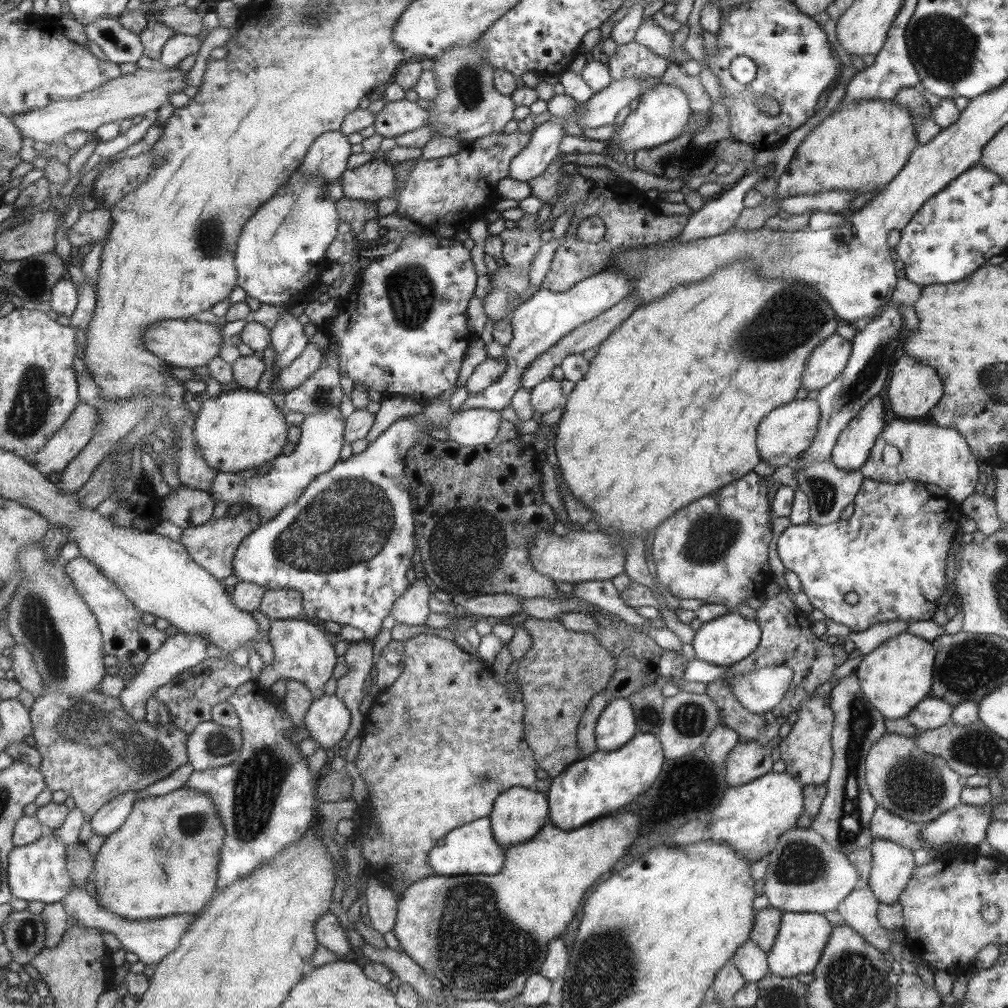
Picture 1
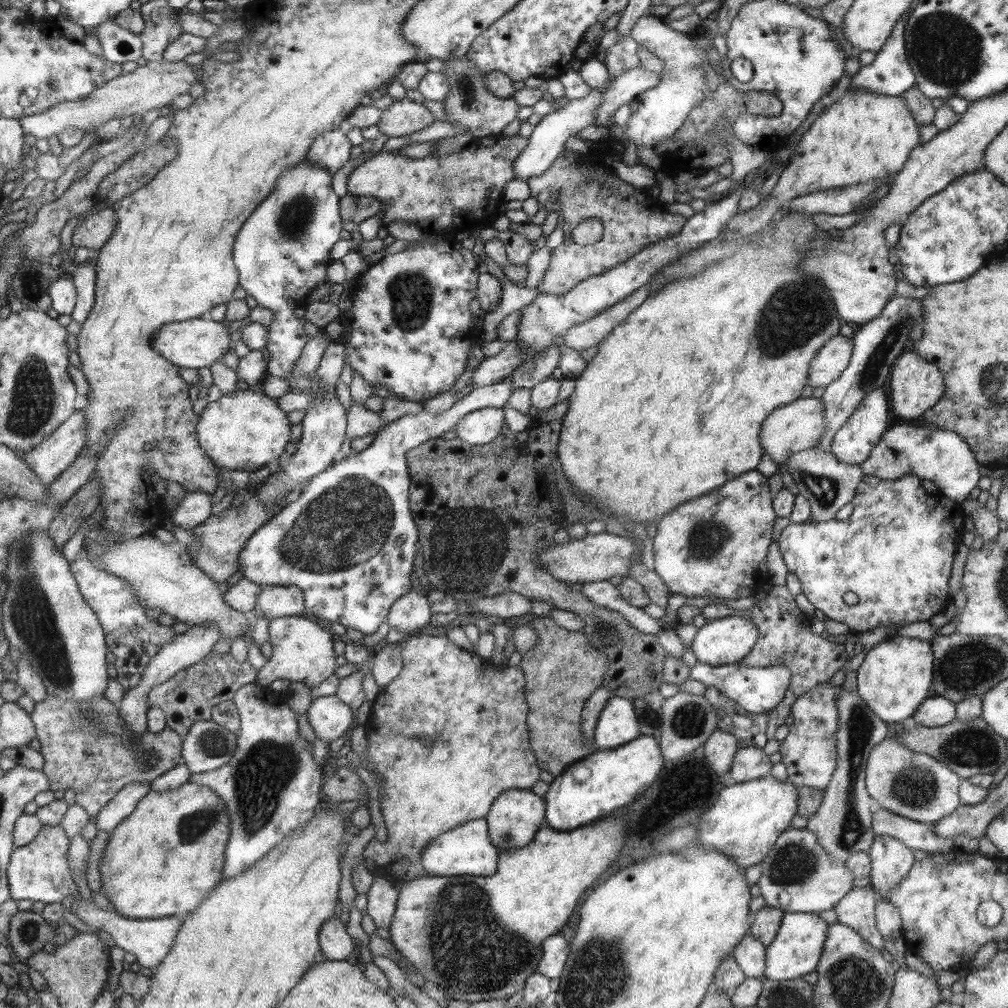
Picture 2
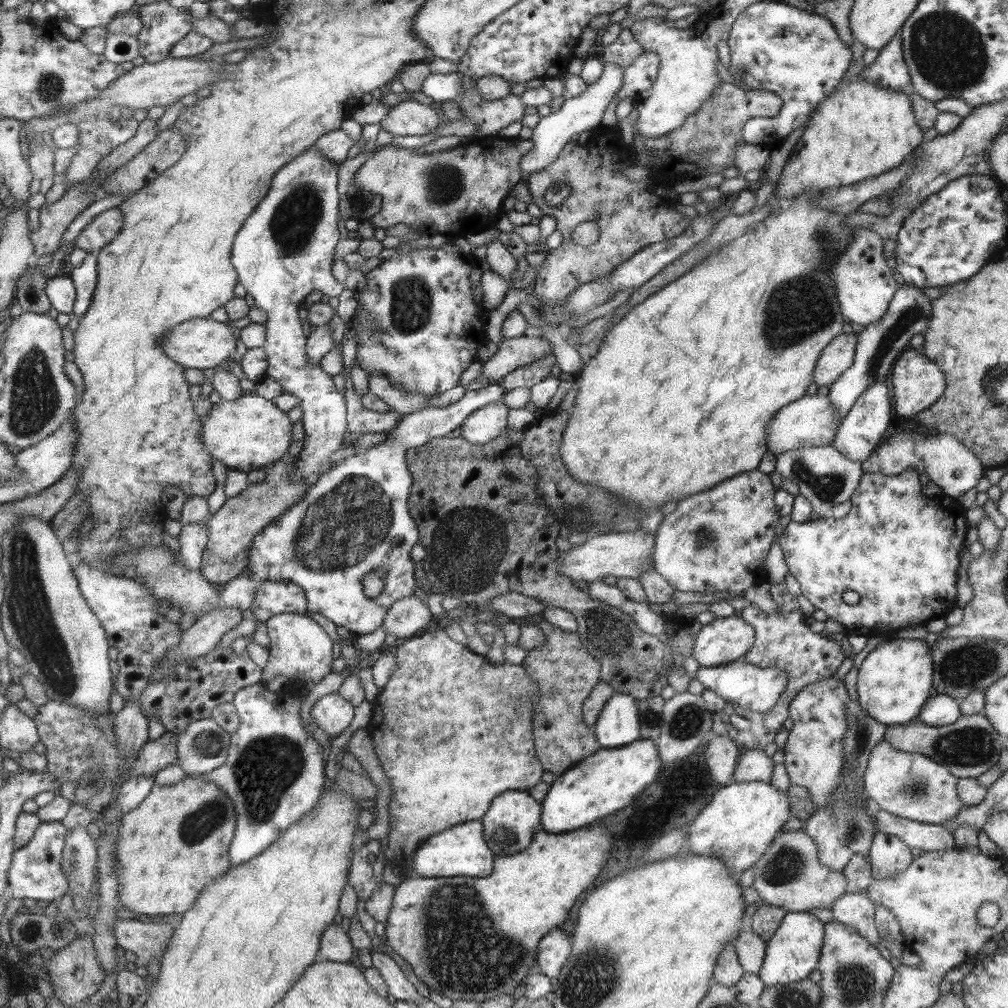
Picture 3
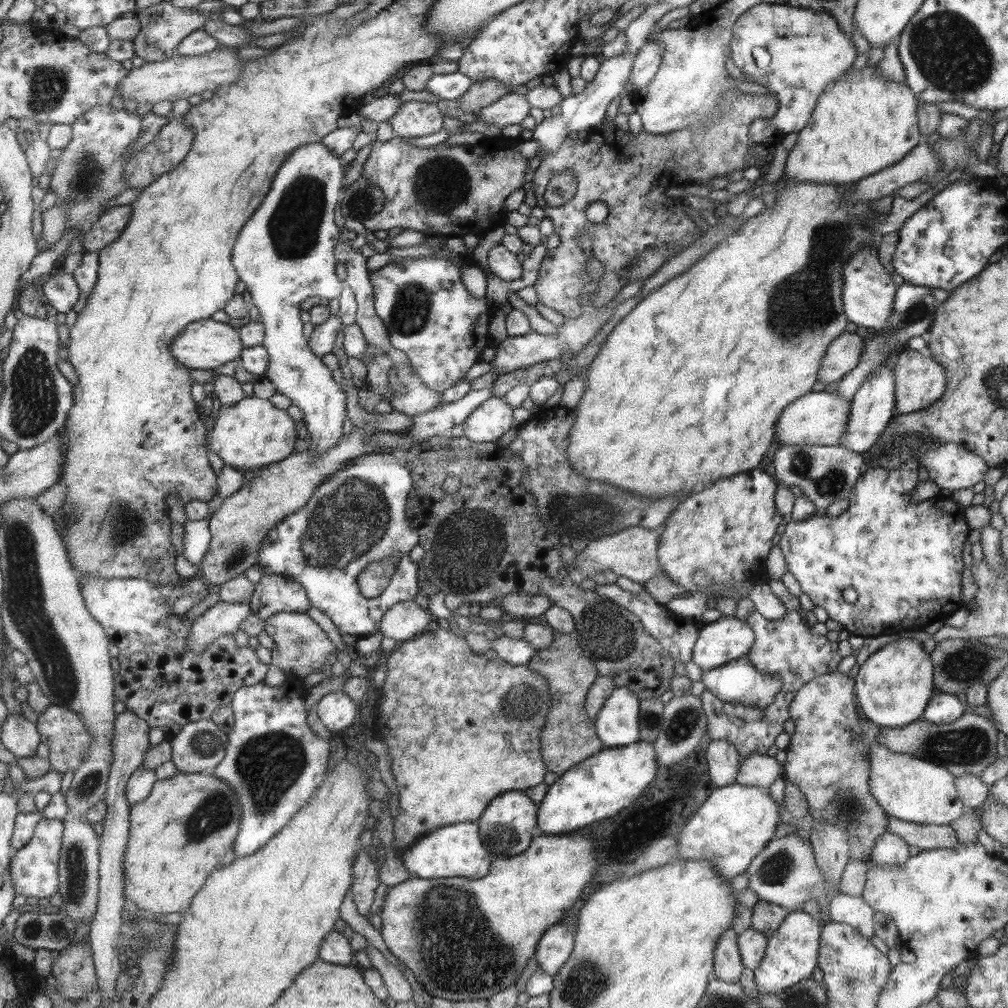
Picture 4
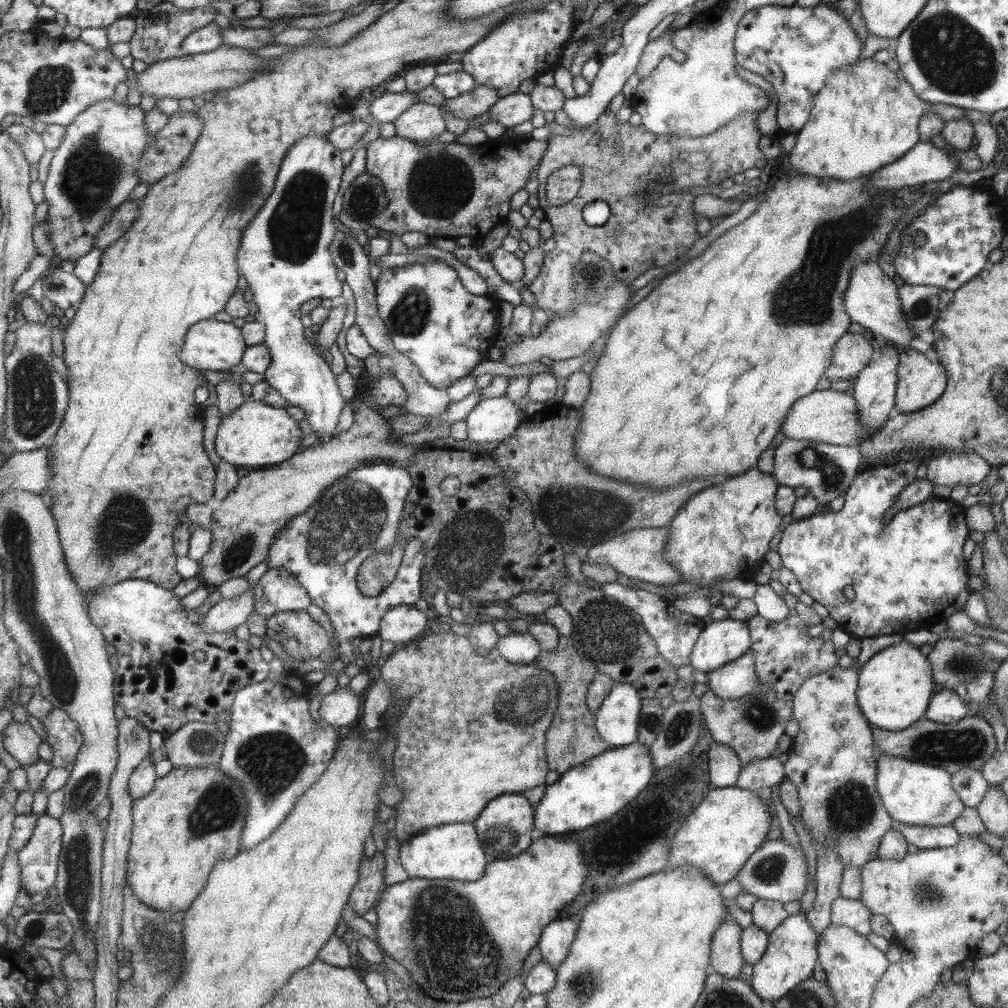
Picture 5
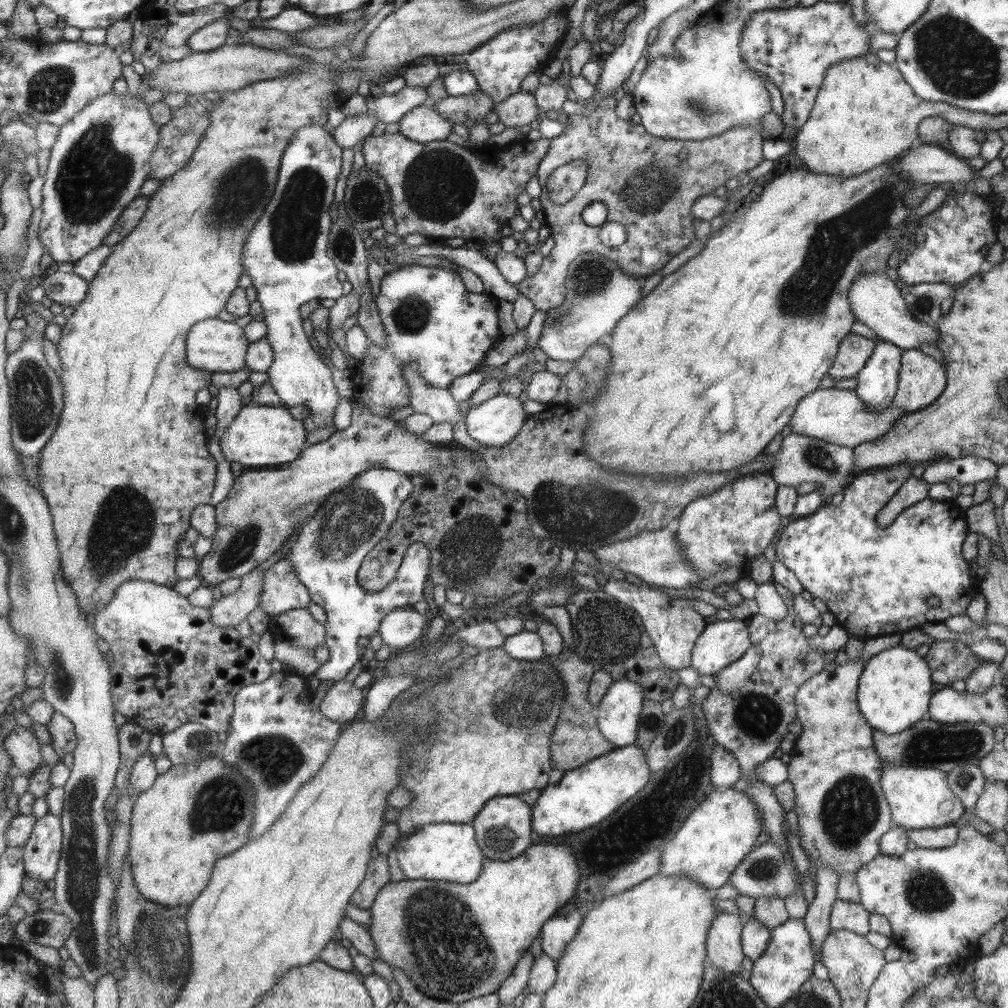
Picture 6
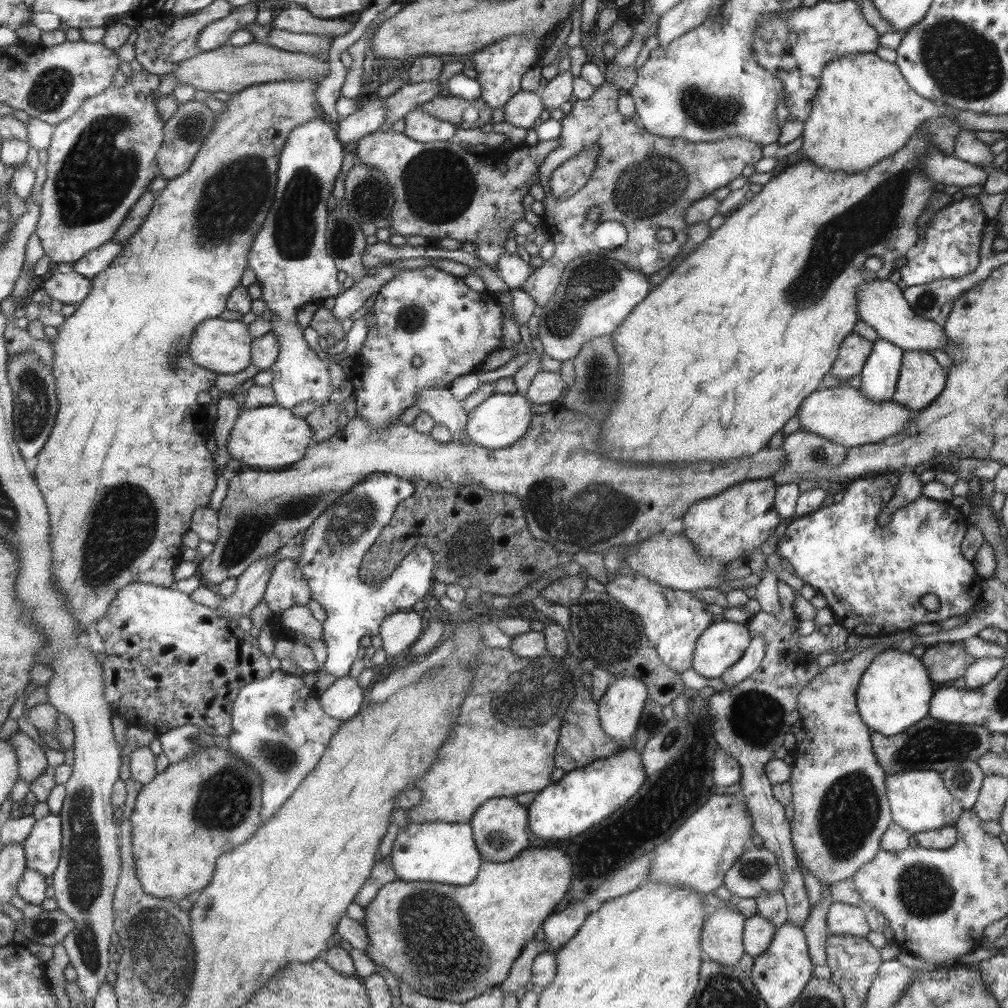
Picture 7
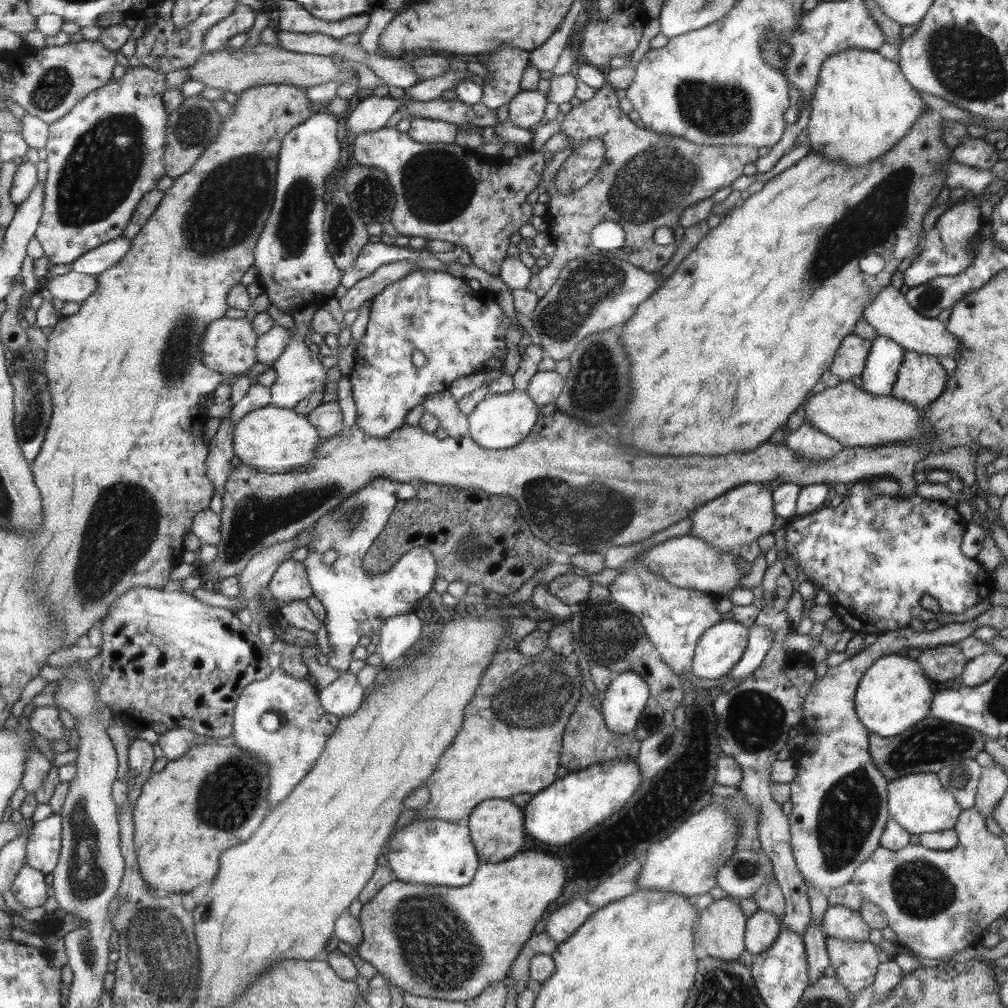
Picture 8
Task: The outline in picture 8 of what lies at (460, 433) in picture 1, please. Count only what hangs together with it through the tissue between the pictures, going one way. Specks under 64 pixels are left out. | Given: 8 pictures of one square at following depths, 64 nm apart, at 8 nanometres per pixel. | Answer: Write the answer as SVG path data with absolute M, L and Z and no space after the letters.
M525 390L498 394L490 392L469 414L469 436L480 447L488 450L504 450L517 446L533 432L540 413L539 406Z

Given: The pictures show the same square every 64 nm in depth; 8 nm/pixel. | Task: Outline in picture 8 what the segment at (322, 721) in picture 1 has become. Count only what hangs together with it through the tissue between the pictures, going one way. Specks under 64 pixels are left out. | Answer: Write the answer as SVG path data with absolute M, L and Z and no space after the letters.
M346 670L344 674L338 674L330 686L322 689L321 701L326 712L339 718L351 717L365 702L364 688L357 675Z

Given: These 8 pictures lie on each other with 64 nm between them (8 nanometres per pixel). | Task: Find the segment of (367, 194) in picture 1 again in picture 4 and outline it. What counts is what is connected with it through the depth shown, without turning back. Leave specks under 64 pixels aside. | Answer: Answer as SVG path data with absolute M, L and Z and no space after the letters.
M395 135L390 141L372 143L373 147L363 165L361 176L372 186L377 186L384 193L383 209L371 218L364 220L363 224L370 231L402 228L403 230L417 230L426 237L464 237L466 234L482 236L494 228L505 224L504 200L508 194L522 188L529 170L529 160L537 157L541 143L534 140L515 139L508 140L504 146L498 144L498 156L494 156L494 148L485 152L481 147L476 147L476 153L486 153L486 162L474 156L468 145L444 146L438 144L434 147L414 147L408 145L404 139Z

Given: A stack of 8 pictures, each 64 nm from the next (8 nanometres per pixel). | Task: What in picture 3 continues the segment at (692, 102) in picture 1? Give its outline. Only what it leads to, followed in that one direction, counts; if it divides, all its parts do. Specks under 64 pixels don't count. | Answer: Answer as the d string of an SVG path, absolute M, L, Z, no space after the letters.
M645 50L632 66L623 70L622 86L619 86L618 94L614 94L614 100L617 98L619 101L624 98L635 100L642 91L648 90L657 79L659 64L658 55Z

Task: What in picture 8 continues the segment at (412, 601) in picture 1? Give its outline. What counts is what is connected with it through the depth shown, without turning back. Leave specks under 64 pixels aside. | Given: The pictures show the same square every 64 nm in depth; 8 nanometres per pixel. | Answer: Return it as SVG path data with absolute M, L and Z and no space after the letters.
M420 612L397 614L390 617L383 625L381 641L376 652L385 664L392 667L404 659L416 646L416 640L422 637L422 621Z

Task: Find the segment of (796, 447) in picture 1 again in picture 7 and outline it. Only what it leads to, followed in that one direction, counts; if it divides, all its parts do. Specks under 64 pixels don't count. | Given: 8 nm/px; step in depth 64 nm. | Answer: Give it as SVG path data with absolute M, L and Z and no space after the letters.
M842 384L837 387L816 389L805 398L800 413L797 413L800 430L814 433L847 449L878 444L894 434L900 434L904 428L908 428L913 415L912 410L893 400L872 402L859 389Z

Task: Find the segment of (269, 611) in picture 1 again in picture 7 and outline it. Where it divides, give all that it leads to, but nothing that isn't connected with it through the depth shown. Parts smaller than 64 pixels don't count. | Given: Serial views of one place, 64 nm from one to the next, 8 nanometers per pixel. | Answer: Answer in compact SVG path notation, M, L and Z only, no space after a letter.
M296 559L278 561L263 598L273 614L281 614L292 606L307 606L311 599L312 591Z

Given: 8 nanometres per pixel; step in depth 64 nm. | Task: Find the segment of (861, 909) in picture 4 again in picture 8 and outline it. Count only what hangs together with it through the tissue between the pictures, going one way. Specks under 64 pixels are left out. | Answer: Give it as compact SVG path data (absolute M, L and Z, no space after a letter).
M836 905L829 906L826 910L822 929L826 937L868 941L872 928L859 912L854 912L844 905Z

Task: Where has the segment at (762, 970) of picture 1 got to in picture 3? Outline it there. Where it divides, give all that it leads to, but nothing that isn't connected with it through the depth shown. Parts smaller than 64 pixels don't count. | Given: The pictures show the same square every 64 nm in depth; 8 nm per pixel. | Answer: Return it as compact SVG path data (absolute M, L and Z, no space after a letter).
M748 929L741 931L737 940L733 941L733 947L745 971L758 975L765 959L767 943L754 934L754 931Z

